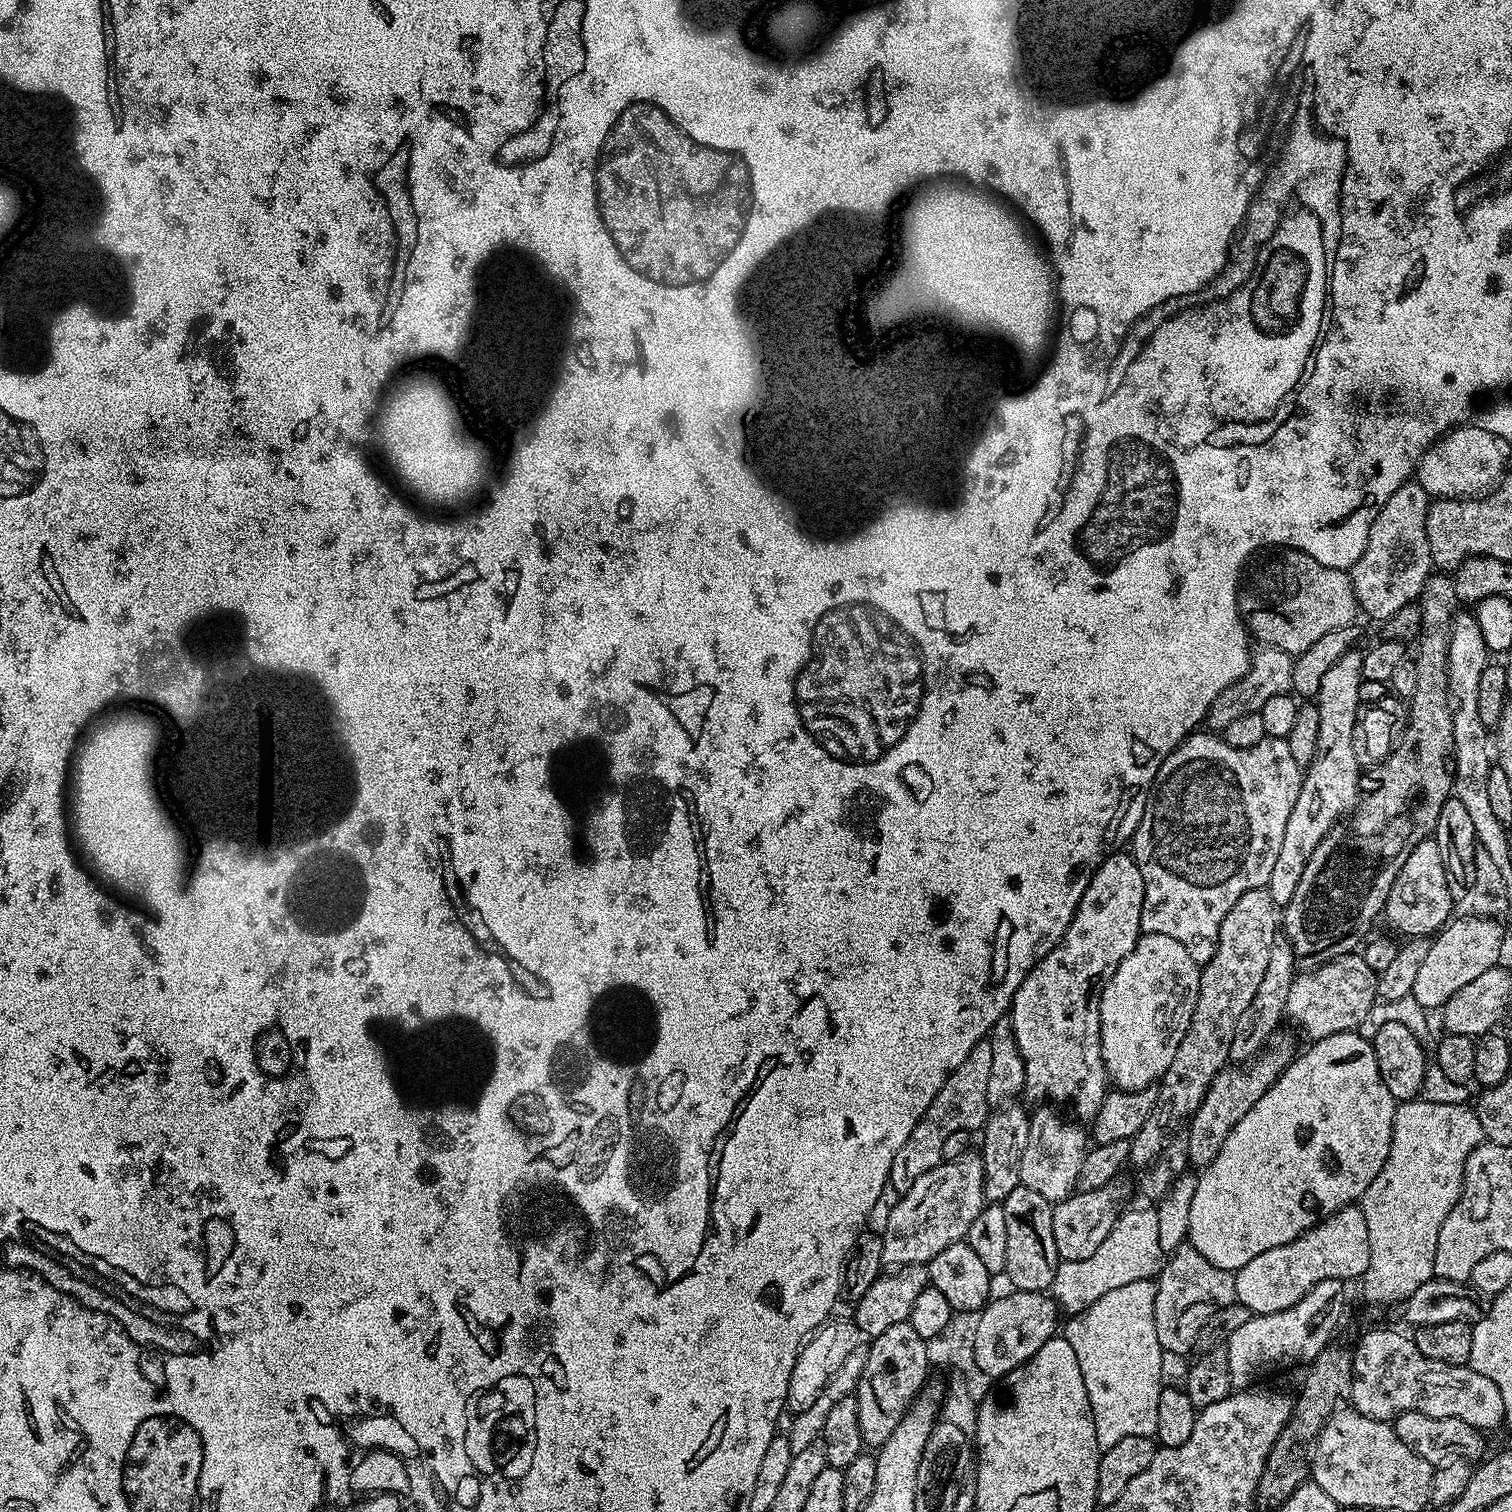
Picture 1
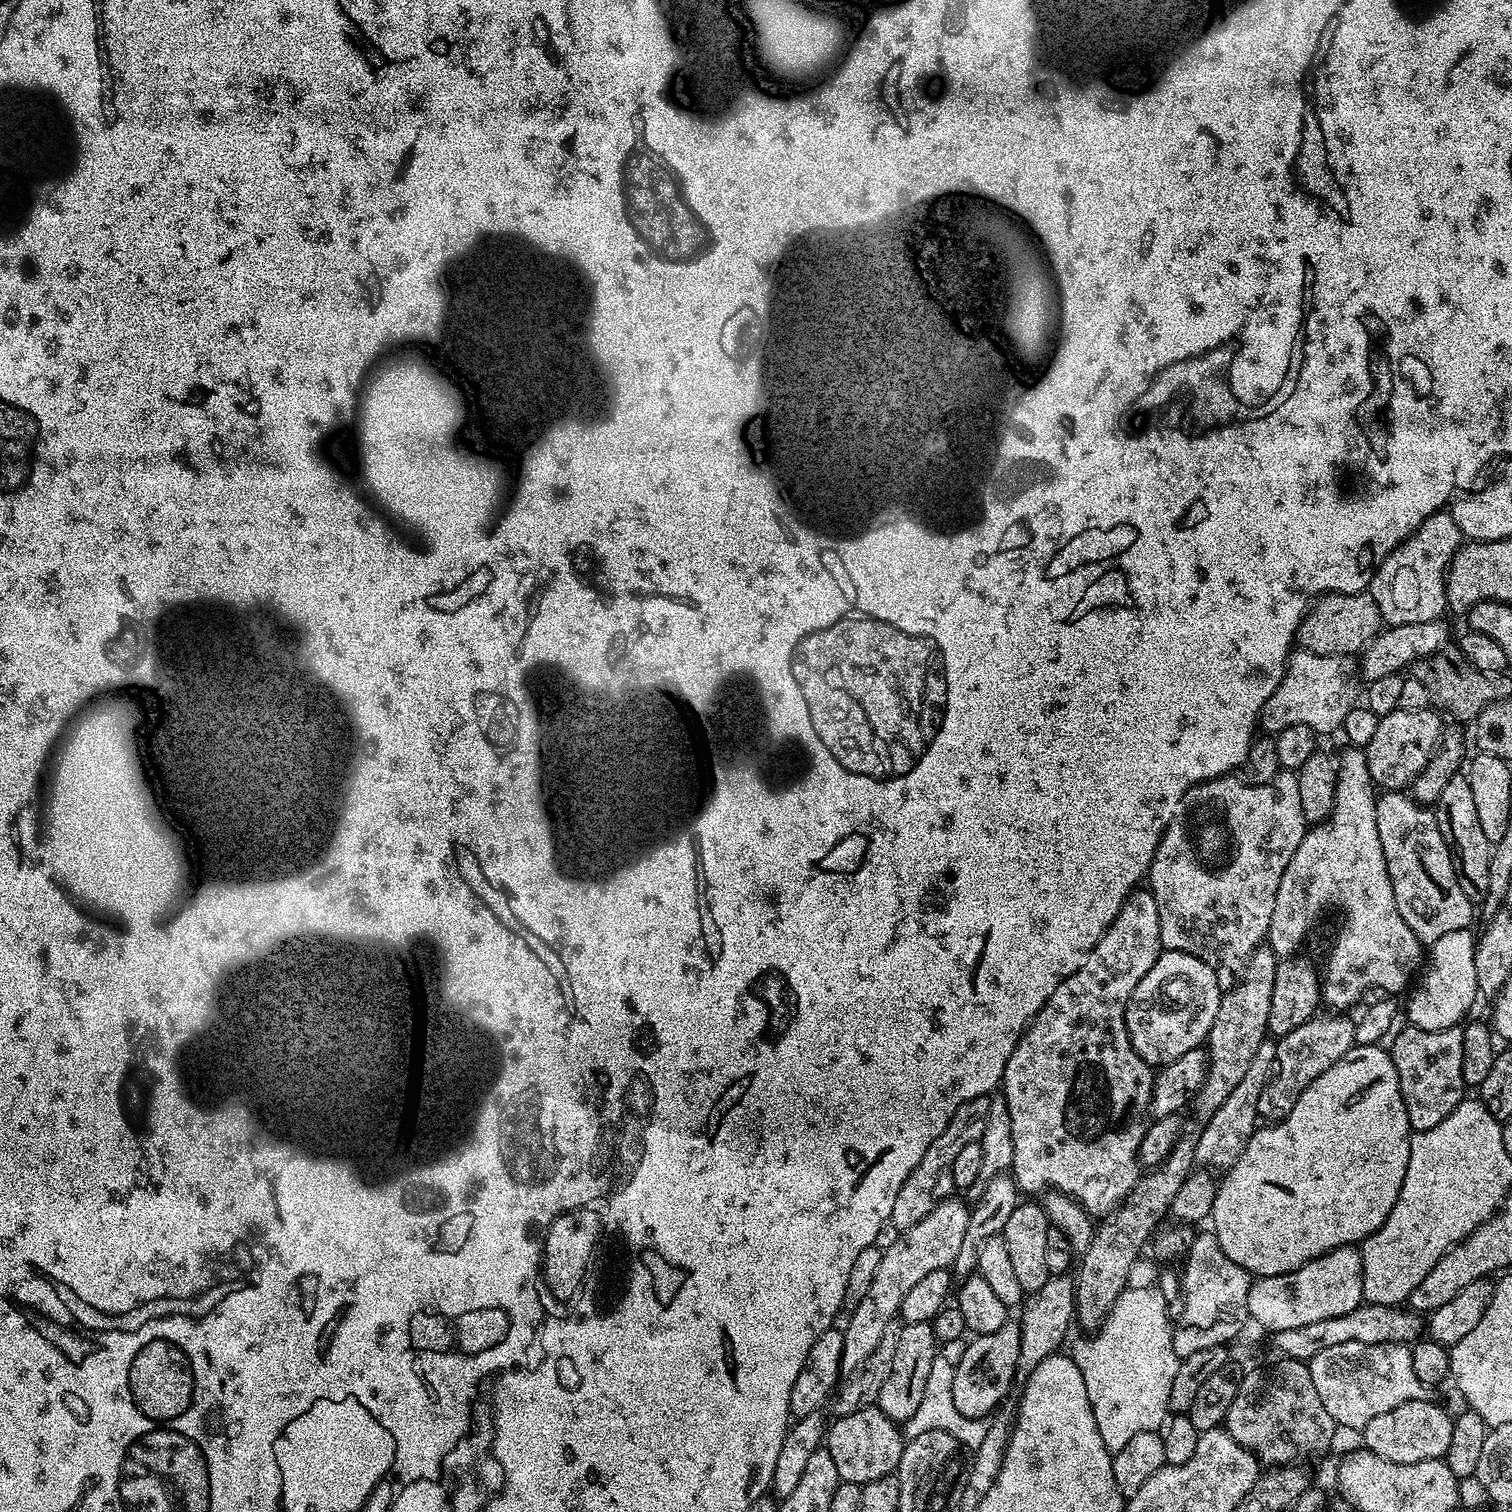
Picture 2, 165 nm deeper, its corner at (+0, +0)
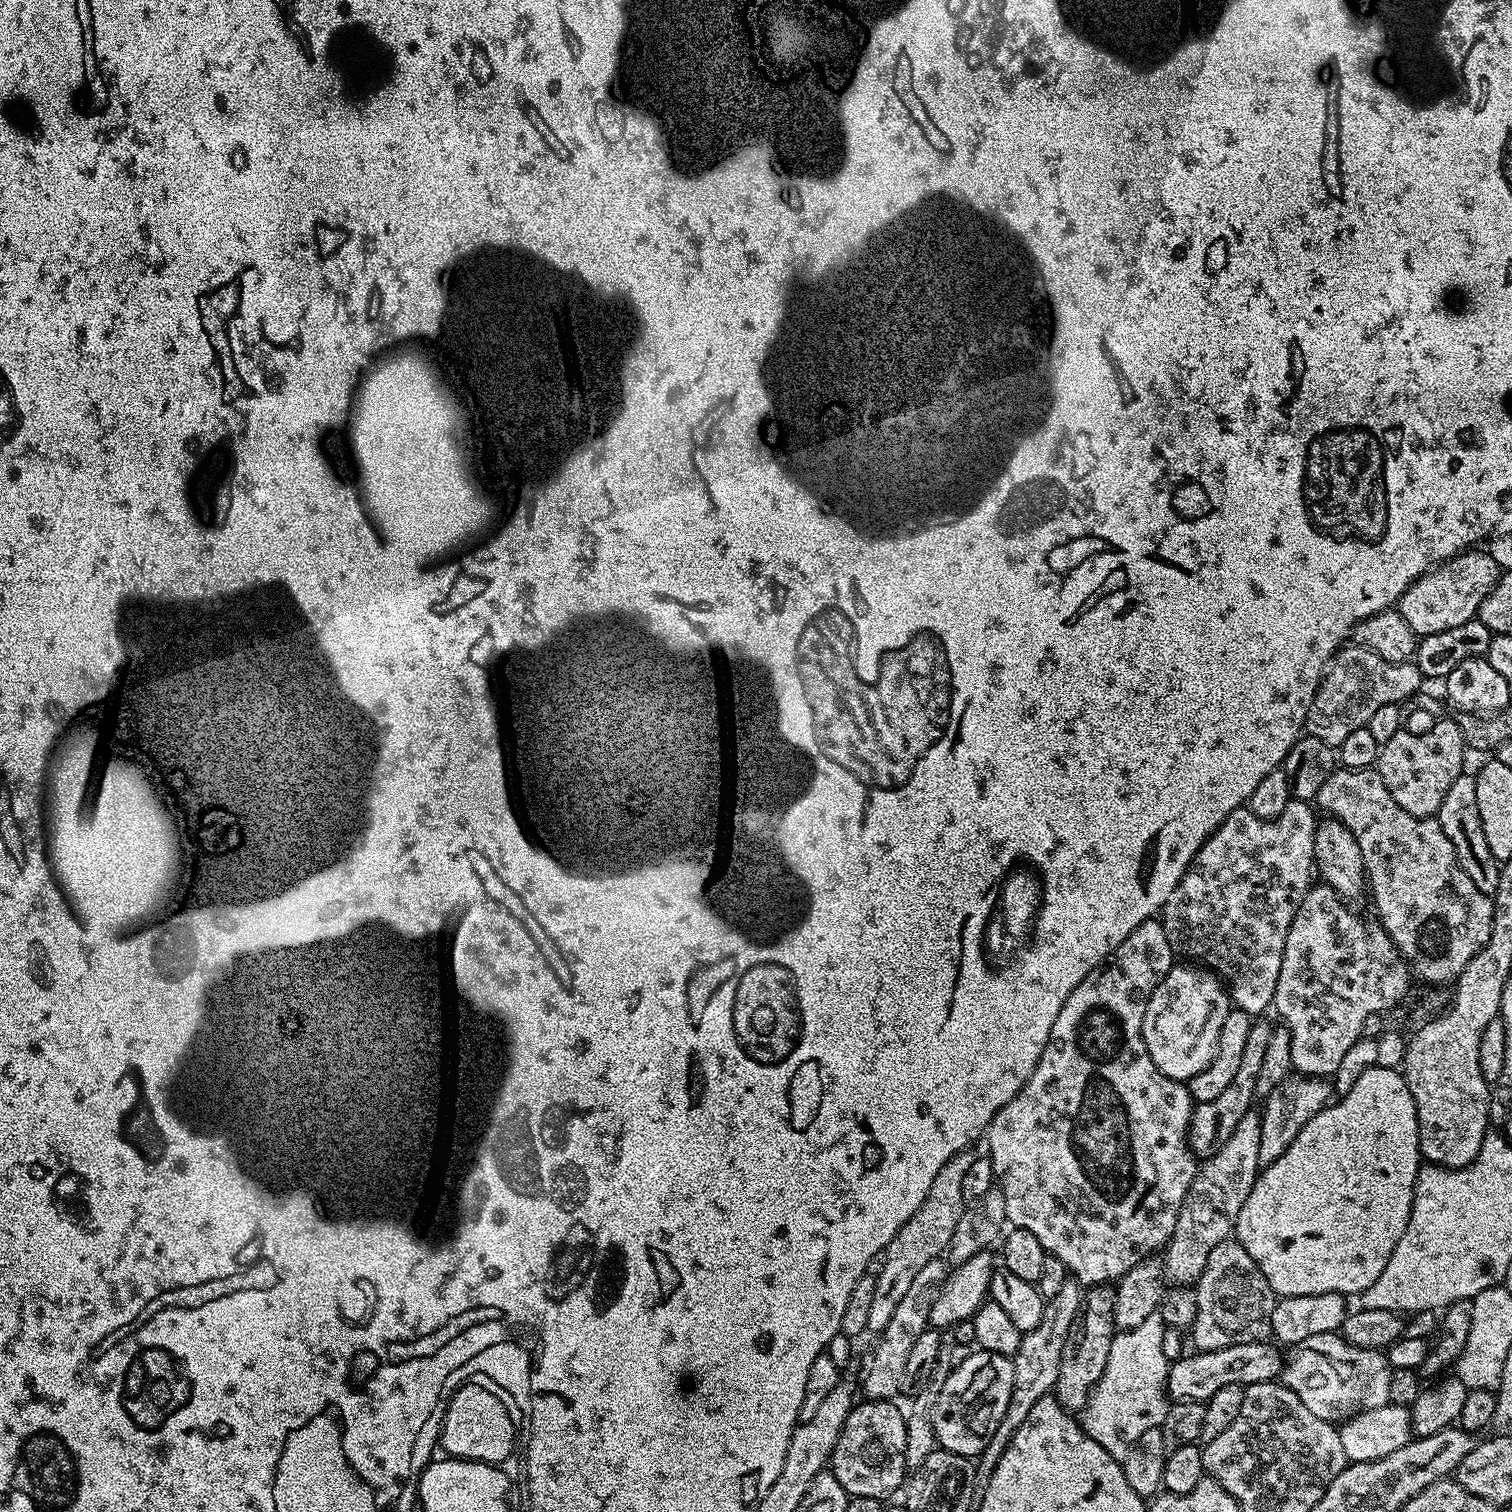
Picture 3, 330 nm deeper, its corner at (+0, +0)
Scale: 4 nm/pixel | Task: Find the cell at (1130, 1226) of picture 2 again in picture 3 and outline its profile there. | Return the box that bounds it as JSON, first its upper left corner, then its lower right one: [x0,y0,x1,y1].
[1054,1286,1117,1414]

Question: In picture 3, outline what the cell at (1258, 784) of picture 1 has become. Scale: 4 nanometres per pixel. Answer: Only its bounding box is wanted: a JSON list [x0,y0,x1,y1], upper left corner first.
[1162,800,1317,1018]

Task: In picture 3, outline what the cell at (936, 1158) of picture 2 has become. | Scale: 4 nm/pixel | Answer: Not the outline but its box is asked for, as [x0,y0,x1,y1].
[869,1150,977,1334]

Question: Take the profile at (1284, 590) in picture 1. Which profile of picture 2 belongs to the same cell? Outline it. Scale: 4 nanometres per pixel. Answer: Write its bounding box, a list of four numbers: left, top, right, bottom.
[1298,591,1382,658]

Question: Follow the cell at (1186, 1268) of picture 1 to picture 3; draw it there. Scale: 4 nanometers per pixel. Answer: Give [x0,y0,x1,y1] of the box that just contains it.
[1190,1238,1278,1352]

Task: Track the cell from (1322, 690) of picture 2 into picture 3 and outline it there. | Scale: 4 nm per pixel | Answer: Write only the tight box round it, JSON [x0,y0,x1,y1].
[1306,646,1422,749]

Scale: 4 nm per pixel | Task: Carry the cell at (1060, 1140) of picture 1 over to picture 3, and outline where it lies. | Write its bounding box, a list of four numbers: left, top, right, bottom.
[976,1278,1082,1490]

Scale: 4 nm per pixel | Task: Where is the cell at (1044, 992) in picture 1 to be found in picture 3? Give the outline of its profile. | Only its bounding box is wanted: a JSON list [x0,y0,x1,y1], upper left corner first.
[986,918,1198,1286]

